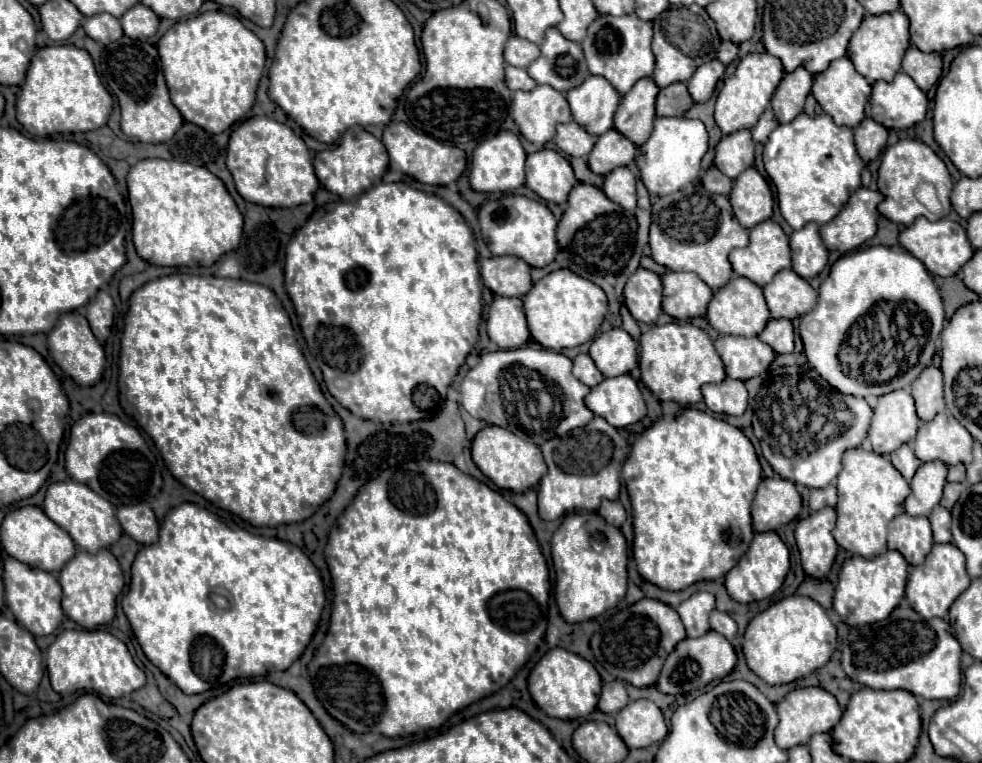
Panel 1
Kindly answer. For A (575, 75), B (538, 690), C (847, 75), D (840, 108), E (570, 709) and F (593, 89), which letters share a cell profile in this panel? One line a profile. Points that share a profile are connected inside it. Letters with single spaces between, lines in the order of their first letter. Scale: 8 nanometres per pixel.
A
B E
C D
F

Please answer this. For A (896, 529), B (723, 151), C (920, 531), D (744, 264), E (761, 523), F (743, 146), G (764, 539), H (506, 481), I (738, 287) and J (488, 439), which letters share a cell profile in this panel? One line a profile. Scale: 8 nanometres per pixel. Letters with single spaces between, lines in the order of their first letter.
A C
B F
D
E
G
H J
I

